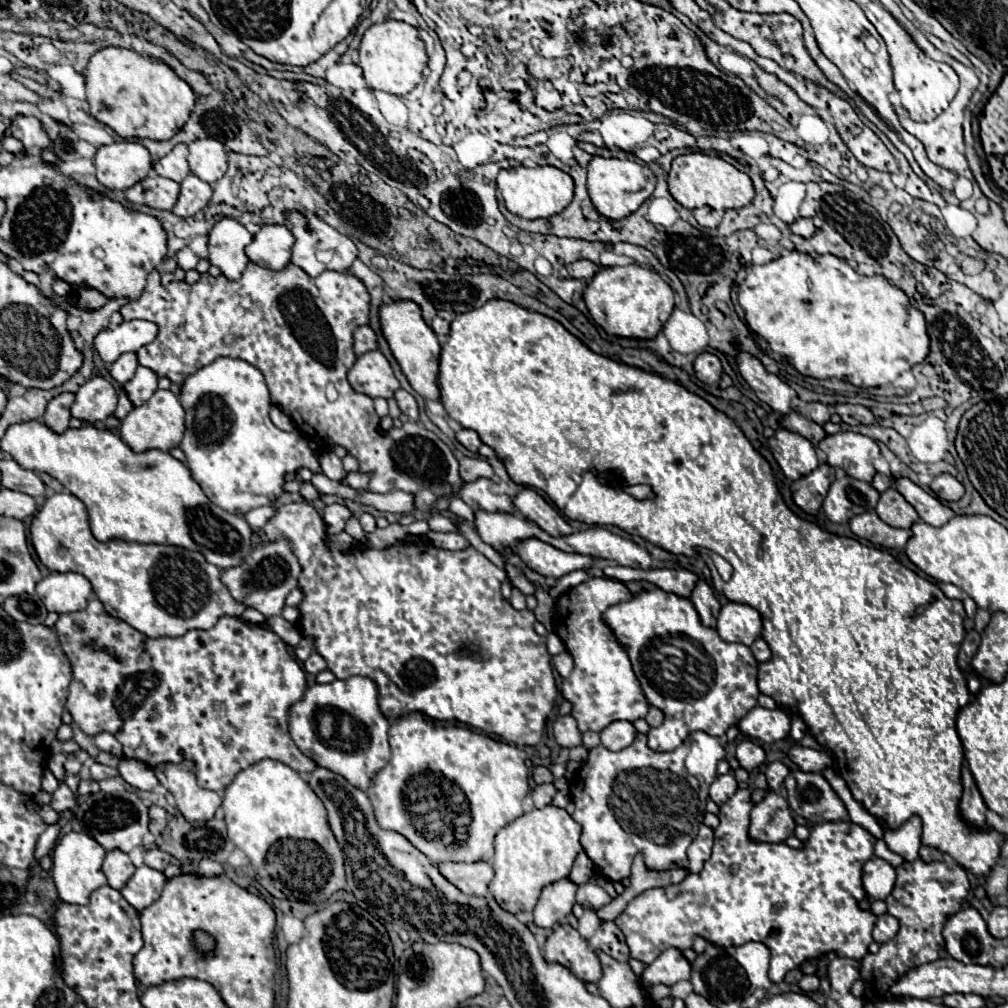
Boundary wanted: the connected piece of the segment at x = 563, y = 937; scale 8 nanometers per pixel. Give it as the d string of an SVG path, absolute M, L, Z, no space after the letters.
M560 924L548 936L544 946L546 962L566 966L576 978L584 982L598 982L602 978L602 964L598 954L570 924Z

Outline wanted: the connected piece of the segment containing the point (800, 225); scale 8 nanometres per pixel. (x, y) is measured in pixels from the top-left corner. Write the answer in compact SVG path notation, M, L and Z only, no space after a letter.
M801 217L792 223L789 227L793 234L802 236L804 238L810 238L816 231L816 227L813 224L811 218Z

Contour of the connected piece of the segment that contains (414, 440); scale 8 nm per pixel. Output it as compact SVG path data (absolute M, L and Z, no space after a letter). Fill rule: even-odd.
M248 262L248 266L246 266L246 270L242 272L242 278L240 278L240 280L228 280L226 276L212 278L210 274L202 274L200 280L194 282L194 284L188 284L188 282L170 282L168 286L162 286L162 284L160 284L160 274L154 270L154 272L148 274L148 284L146 284L146 288L144 288L144 294L142 294L138 300L132 300L132 302L124 304L124 306L120 308L120 314L122 314L124 320L140 318L140 320L150 320L150 322L154 322L154 324L158 326L158 338L156 338L154 342L146 344L146 346L142 346L142 348L136 352L140 366L150 368L158 378L170 378L174 384L182 384L186 376L194 374L198 368L210 364L210 362L212 362L214 358L218 358L218 356L228 356L228 358L244 360L244 362L256 366L256 368L264 374L266 384L268 384L268 390L270 390L272 404L276 404L278 408L282 408L284 412L288 412L290 418L294 420L294 424L296 424L296 428L298 428L300 432L304 432L304 434L310 436L310 438L316 436L318 440L322 440L322 442L326 442L326 444L340 444L340 446L344 446L352 456L356 456L356 458L360 460L360 470L362 470L362 472L372 472L372 482L370 482L370 490L372 490L372 492L384 494L384 492L390 492L390 490L404 490L404 492L410 492L410 494L416 496L416 508L420 508L420 510L432 510L438 496L454 494L454 492L462 486L462 478L460 478L460 474L458 474L458 460L454 458L452 450L450 450L434 432L426 430L420 422L406 422L406 424L400 428L400 444L378 444L382 434L380 434L380 416L374 412L374 400L368 398L368 396L364 396L364 394L354 392L352 386L350 386L348 380L346 380L346 372L350 370L350 366L352 366L354 360L356 360L356 354L354 354L354 350L352 350L352 330L356 330L356 328L362 326L362 324L368 324L368 308L370 308L370 294L368 294L368 290L366 290L366 286L364 286L358 278L354 278L354 276L350 276L350 274L346 274L346 272L340 274L340 272L330 272L330 270L326 270L326 272L322 272L320 276L312 278L312 276L308 276L304 270L300 270L300 268L294 266L294 264L288 264L288 266L282 268L282 270L268 270L268 268L260 268L260 266L254 264L254 262ZM330 384L332 384L332 386L336 388L336 392L338 392L338 396L336 396L334 400L330 400L328 394L326 394Z

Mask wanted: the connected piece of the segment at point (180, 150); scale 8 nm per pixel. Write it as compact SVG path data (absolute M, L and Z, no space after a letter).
M178 144L178 146L172 148L172 152L168 152L164 158L160 158L160 160L154 164L154 170L156 170L160 176L164 176L164 178L182 182L182 180L190 174L186 156L188 156L188 146L186 146L186 144Z

